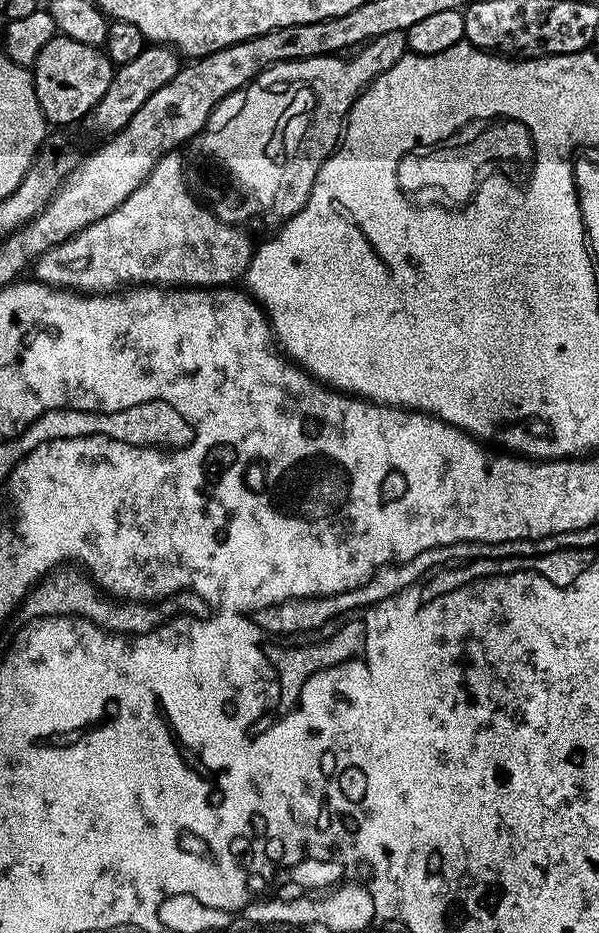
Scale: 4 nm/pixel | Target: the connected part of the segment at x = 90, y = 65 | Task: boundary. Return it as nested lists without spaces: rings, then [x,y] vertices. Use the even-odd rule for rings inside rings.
[[[57,34],[50,42],[46,42],[42,54],[38,54],[35,68],[31,69],[32,81],[38,94],[38,106],[42,106],[42,114],[49,125],[79,125],[94,106],[110,90],[114,65],[100,48],[86,46],[82,42],[74,42],[74,38],[66,38]]]

